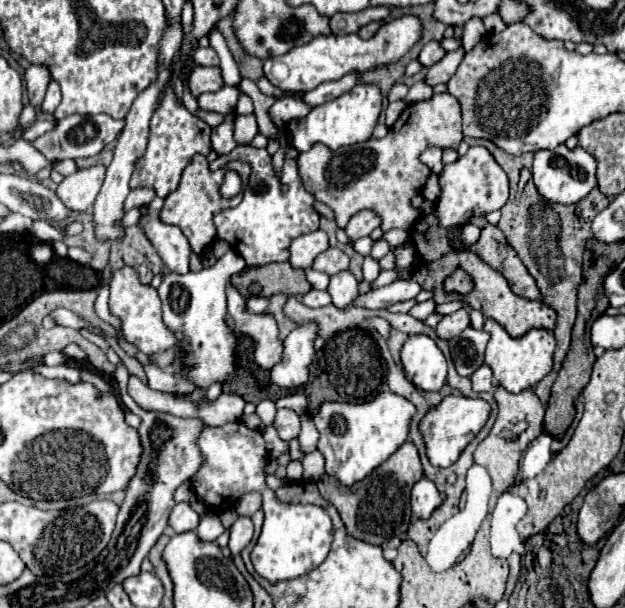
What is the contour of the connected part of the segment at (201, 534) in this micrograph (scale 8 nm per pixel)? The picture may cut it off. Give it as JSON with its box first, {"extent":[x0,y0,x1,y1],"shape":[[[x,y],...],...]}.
{"extent":[196,514,224,542],"shape":[[[202,514],[202,520],[196,528],[196,534],[200,540],[204,542],[214,542],[220,534],[224,532],[224,526],[222,522],[218,520],[218,516],[212,516],[212,514]]]}

